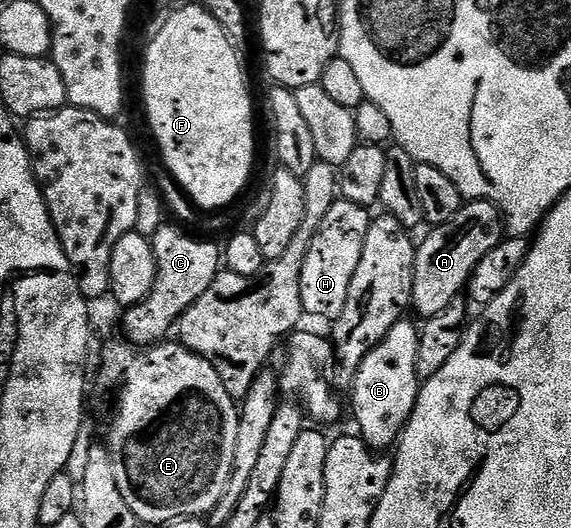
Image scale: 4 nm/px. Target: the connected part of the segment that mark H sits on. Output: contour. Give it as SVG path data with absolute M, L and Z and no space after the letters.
M337 200L329 208L313 244L301 268L301 304L304 315L334 320L345 309L345 299L349 297L349 284L353 281L353 272L357 272L357 263L361 260L361 248L365 248L365 236L371 227L373 214L368 207Z

